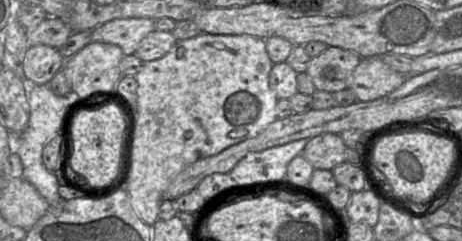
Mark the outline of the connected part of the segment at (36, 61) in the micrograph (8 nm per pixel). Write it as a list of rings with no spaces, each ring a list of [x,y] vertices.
[[[31,45],[22,59],[25,76],[36,85],[47,85],[63,68],[66,59],[59,48]]]

